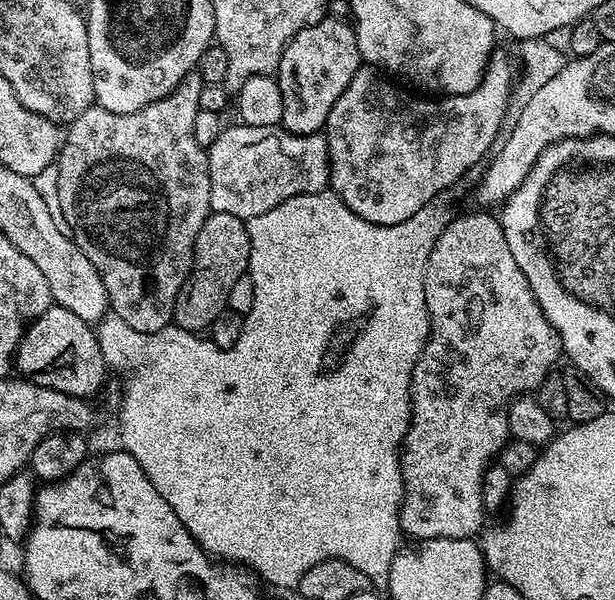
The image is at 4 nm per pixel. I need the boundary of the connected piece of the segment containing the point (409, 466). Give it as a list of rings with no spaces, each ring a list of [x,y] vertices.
[[[476,210],[480,212],[468,212],[465,216],[449,219],[448,224],[442,230],[434,250],[430,250],[430,258],[426,266],[426,274],[422,281],[423,295],[428,297],[428,341],[420,351],[418,362],[412,371],[412,421],[408,423],[408,433],[404,436],[404,442],[400,449],[400,469],[404,479],[404,500],[400,504],[400,530],[405,537],[413,536],[413,541],[437,540],[438,538],[458,538],[459,540],[471,540],[481,535],[485,527],[486,509],[484,507],[484,471],[489,464],[499,457],[504,445],[508,443],[508,417],[506,409],[513,400],[525,395],[535,393],[559,360],[562,360],[562,347],[560,335],[556,328],[546,318],[542,306],[534,298],[530,290],[530,282],[526,282],[526,274],[514,262],[514,254],[510,254],[510,242],[506,242],[504,225],[499,219],[491,216],[491,211]]]

